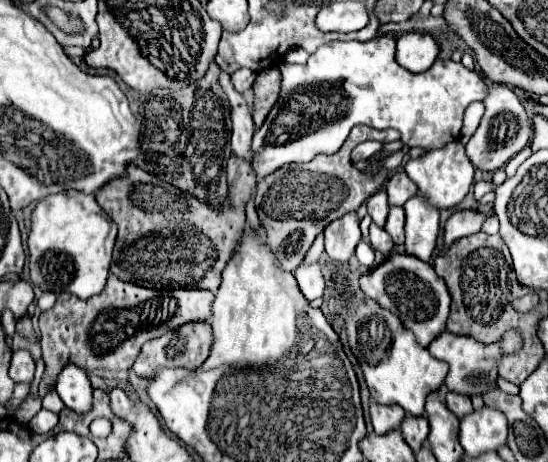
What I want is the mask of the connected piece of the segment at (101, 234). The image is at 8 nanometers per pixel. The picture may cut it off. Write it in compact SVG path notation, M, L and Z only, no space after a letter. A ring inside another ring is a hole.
M70 189L44 197L30 219L30 281L42 291L56 295L68 291L80 299L94 297L106 285L116 231L116 223L96 205L94 195Z

